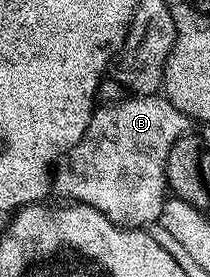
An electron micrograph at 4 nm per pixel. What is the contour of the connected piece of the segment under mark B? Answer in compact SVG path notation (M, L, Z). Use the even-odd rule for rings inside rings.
M130 95L125 100L120 101L117 105L102 105L95 108L92 119L88 123L88 127L84 131L84 135L80 139L80 143L76 143L70 148L65 155L57 162L56 168L52 173L52 189L55 194L59 193L59 198L65 199L70 203L79 205L91 205L94 209L100 210L105 217L112 219L117 225L123 227L150 227L159 220L161 209L164 207L168 198L168 188L166 183L166 160L173 144L178 139L188 133L192 122L186 114L181 113L176 107L172 107L172 103L164 95Z

